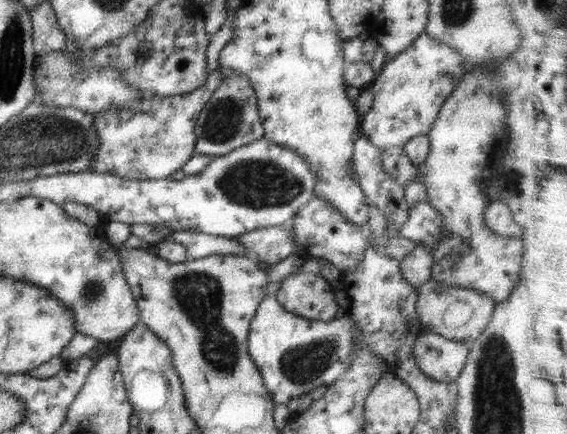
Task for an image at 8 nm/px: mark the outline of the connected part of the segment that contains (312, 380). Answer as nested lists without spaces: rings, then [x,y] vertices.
[[[265,296],[250,320],[248,353],[263,377],[274,404],[287,406],[293,397],[318,386],[329,386],[349,368],[352,354],[365,342],[358,323],[345,314],[329,322],[311,320],[286,312],[275,304],[275,296]]]

